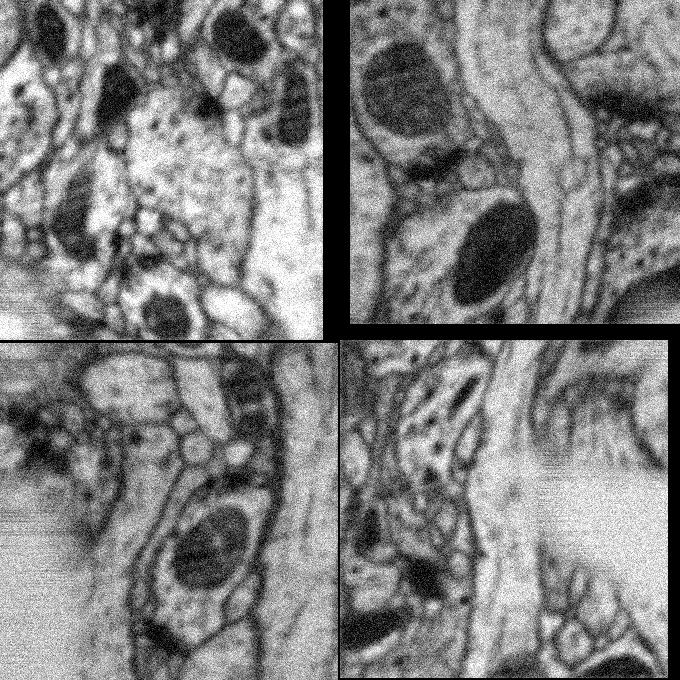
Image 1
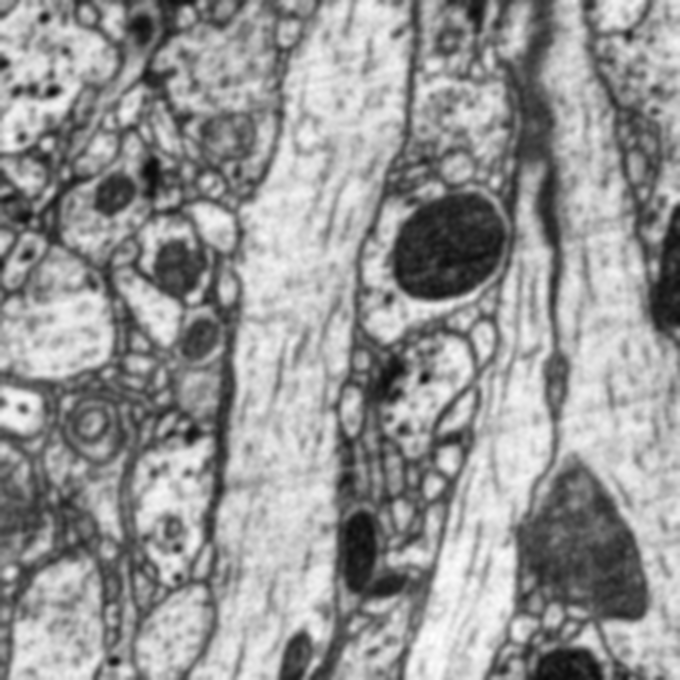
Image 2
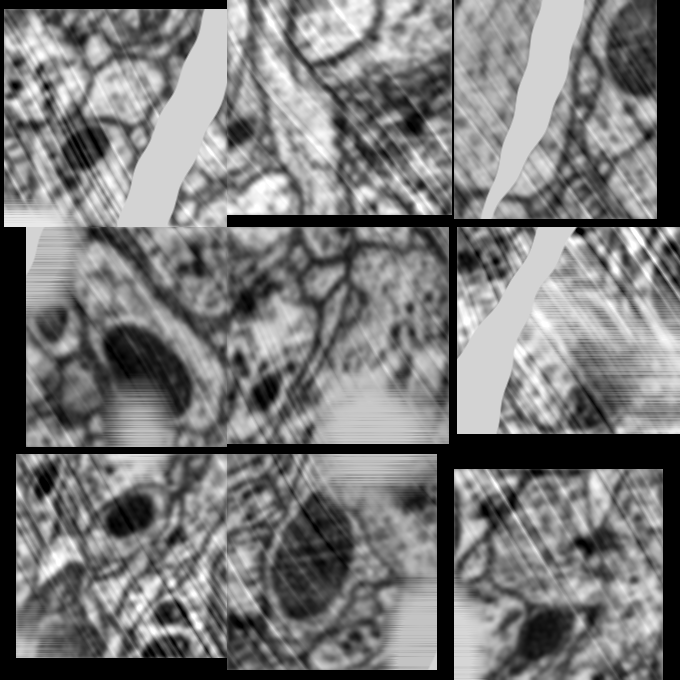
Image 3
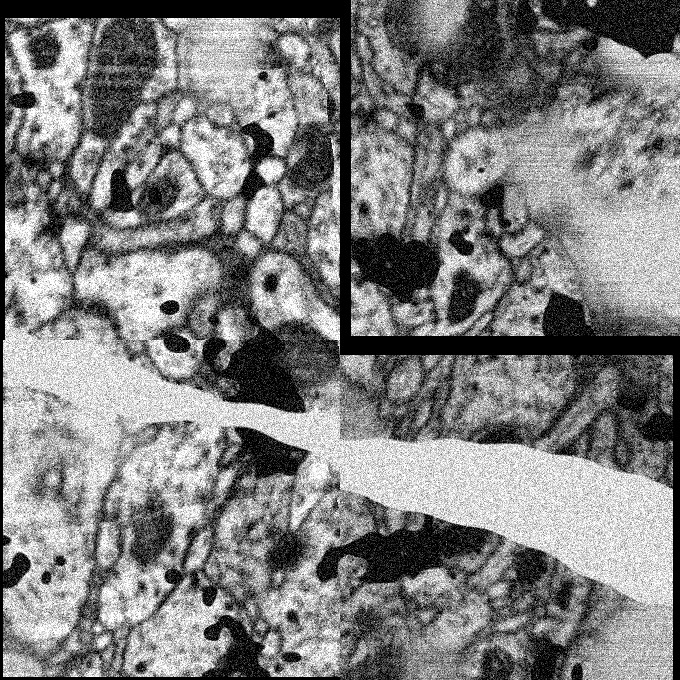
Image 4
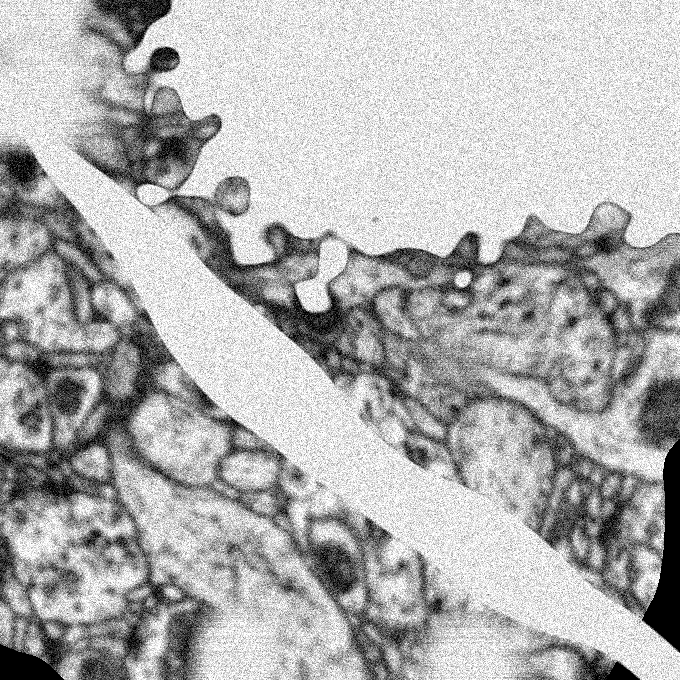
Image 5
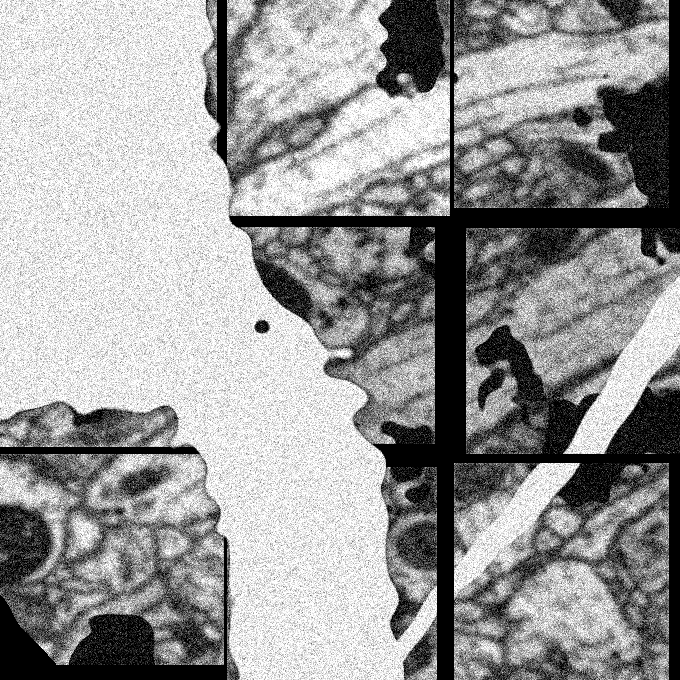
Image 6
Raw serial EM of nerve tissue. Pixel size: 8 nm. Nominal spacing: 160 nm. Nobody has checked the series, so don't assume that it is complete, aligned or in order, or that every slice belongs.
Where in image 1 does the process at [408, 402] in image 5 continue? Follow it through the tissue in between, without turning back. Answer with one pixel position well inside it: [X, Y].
[243, 599]

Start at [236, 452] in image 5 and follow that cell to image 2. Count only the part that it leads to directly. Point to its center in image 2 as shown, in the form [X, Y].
[159, 315]

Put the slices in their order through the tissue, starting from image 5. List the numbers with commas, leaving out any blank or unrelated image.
5, 4, 3, 1, 6, 2

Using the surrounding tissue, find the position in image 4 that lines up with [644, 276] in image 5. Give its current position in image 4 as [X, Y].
[376, 633]

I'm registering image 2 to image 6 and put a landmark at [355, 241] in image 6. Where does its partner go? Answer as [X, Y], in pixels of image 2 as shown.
[443, 368]

